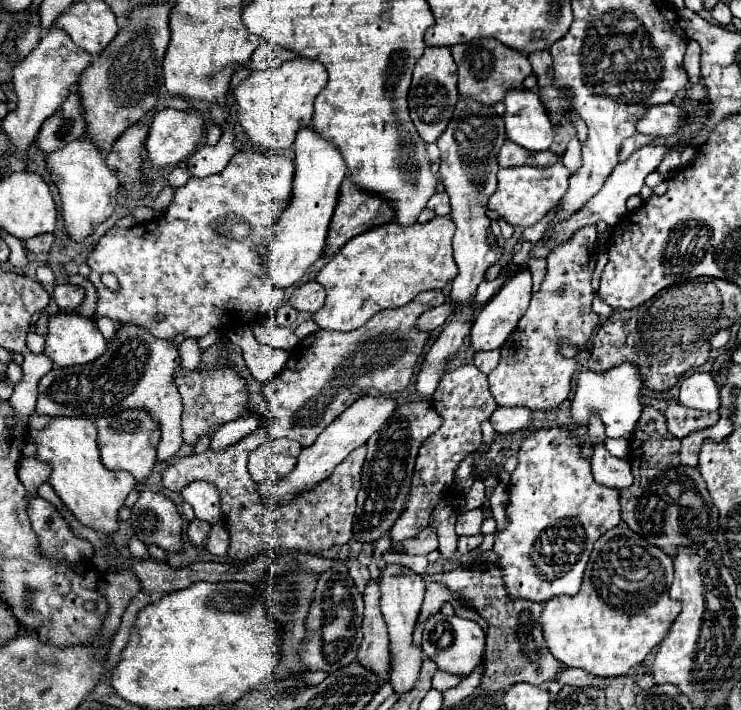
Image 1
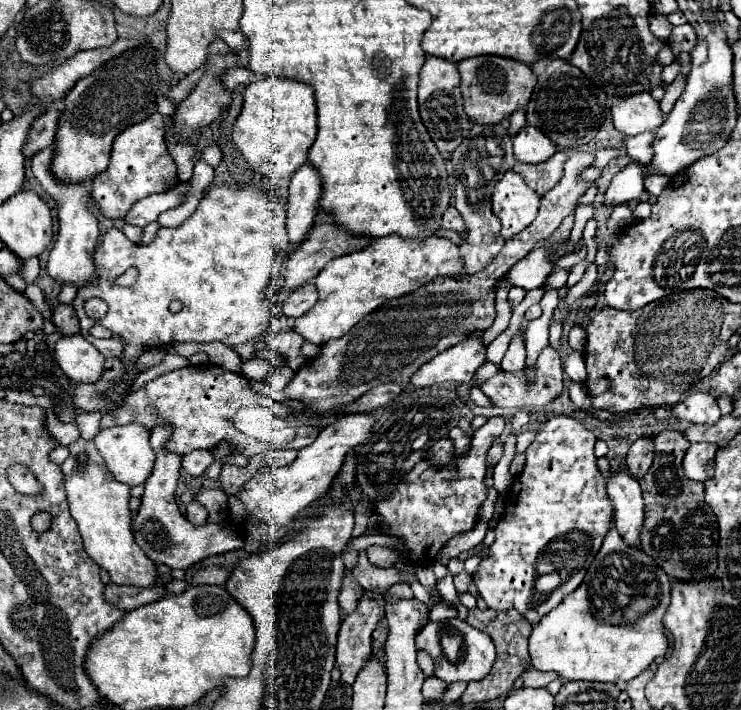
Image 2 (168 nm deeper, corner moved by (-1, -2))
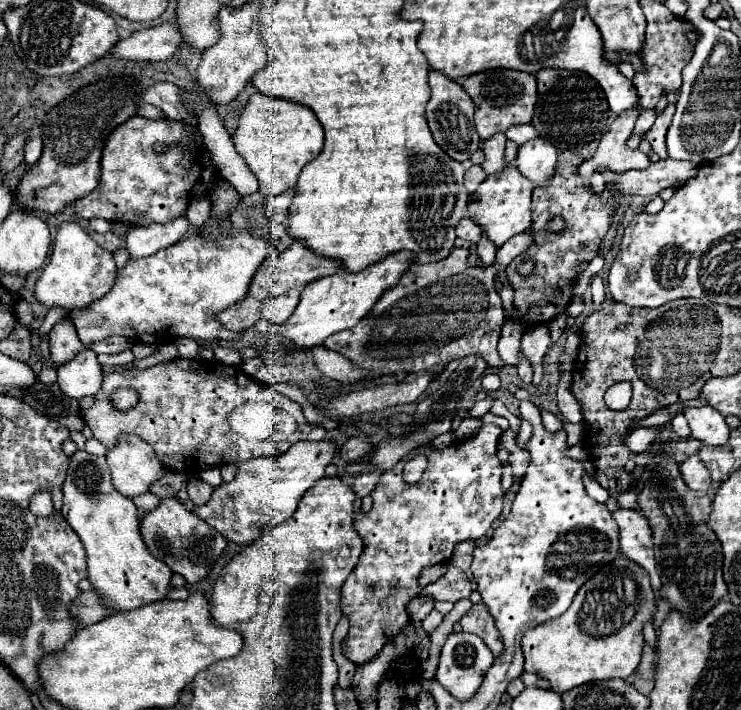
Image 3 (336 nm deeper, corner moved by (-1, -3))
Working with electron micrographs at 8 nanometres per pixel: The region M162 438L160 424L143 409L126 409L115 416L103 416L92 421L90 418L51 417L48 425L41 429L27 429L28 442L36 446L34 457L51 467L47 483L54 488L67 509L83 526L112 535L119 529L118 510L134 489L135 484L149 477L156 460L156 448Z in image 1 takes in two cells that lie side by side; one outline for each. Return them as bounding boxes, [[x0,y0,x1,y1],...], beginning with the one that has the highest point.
[[95,409,162,482],[27,417,137,536]]

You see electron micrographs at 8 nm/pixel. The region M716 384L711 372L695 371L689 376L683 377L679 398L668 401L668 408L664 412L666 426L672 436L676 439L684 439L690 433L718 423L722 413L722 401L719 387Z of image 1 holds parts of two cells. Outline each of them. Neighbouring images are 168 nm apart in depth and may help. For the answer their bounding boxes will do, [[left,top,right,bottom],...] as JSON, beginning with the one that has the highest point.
[[677,372,722,412],[664,399,722,439]]

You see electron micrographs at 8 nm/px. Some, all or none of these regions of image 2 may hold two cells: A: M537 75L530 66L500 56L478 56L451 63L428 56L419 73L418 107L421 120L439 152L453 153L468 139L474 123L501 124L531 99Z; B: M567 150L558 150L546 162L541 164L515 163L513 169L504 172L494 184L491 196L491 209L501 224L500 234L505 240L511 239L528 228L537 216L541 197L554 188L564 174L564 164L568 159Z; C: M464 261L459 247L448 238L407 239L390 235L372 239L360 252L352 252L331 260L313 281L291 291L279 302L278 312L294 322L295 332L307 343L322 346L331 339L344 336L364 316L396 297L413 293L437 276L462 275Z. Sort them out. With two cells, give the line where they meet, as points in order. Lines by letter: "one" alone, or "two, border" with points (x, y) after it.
A: two, border (457, 63), (456, 68), (460, 80), (459, 89), (463, 108), (473, 123)
B: two, border (511, 169), (516, 171), (525, 183), (540, 197)
C: two, border (313, 281), (317, 295), (314, 304), (300, 316), (291, 320)

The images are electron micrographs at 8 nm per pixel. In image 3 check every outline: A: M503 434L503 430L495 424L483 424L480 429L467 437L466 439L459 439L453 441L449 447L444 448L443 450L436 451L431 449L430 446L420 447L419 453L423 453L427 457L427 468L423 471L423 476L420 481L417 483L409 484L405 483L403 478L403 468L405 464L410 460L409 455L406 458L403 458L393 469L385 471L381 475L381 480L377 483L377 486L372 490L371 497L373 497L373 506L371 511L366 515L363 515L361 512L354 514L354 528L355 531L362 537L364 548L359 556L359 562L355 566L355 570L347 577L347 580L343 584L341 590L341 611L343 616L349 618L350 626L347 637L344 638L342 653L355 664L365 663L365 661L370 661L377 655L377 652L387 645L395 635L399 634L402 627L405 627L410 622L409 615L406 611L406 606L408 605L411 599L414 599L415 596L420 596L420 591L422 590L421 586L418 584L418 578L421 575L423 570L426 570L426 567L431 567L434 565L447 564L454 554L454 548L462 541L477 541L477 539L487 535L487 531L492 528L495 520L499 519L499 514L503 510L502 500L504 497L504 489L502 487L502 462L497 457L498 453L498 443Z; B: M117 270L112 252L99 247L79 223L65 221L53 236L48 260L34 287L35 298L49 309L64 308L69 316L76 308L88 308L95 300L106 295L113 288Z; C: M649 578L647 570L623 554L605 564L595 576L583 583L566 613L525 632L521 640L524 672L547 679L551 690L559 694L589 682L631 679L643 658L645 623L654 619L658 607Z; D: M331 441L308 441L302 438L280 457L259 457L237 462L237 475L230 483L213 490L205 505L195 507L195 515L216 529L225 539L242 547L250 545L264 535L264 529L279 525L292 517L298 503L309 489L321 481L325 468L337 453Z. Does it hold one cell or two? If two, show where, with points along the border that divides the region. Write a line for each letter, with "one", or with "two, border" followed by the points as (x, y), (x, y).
A: one
B: one
C: one
D: one

